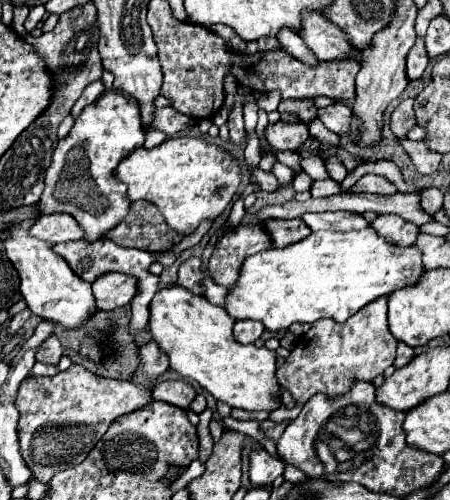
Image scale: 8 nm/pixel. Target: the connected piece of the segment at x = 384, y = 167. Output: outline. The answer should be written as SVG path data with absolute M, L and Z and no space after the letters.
M391 160L363 162L363 164L359 164L353 172L349 172L349 174L347 174L347 178L345 178L339 186L343 188L343 192L347 192L347 190L351 190L351 186L353 186L353 184L357 184L357 180L359 180L361 176L365 176L365 174L377 174L377 176L387 178L389 182L393 182L393 184L397 186L397 190L399 190L399 192L405 192L405 190L419 190L419 188L409 186L409 184L403 180L401 170L399 170L399 168L395 166L395 162L391 162Z

